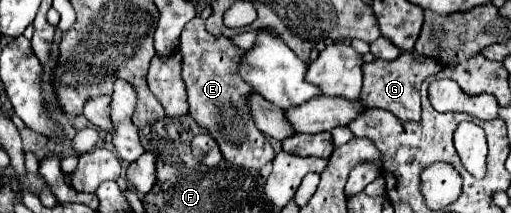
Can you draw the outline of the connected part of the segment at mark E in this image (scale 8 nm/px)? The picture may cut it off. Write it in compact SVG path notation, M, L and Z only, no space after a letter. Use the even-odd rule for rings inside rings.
M193 18L183 28L179 44L183 52L183 80L187 84L191 116L217 140L225 160L243 168L261 170L275 158L275 152L267 136L255 128L245 106L245 96L251 94L253 88L237 76L243 50L235 48L229 38L211 36L201 18Z

